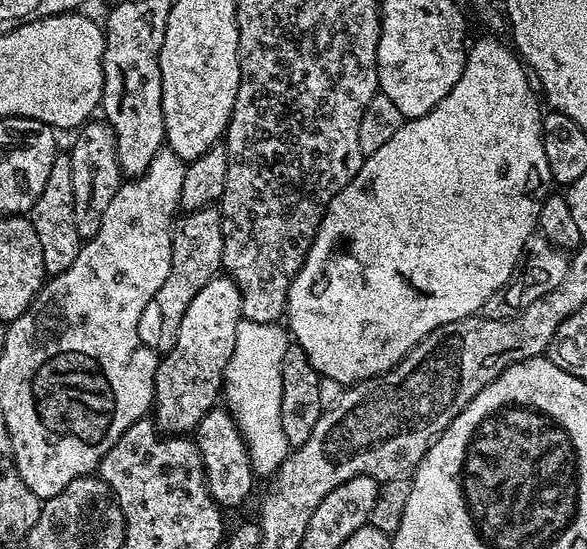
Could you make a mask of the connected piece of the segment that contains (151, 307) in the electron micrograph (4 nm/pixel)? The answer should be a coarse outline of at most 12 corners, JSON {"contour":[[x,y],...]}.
{"contour":[[217,206],[170,236],[164,285],[140,313],[140,341],[171,351],[196,293],[223,270]]}

